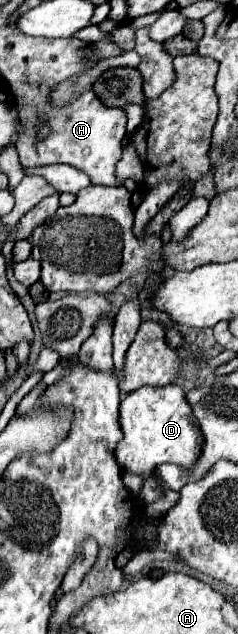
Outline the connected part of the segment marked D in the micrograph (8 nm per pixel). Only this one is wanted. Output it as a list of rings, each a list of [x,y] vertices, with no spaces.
[[[170,384],[162,388],[142,386],[120,402],[120,424],[124,438],[116,446],[116,458],[124,472],[150,476],[158,464],[170,462],[182,470],[190,470],[200,458],[202,430],[192,418],[190,404],[180,386]]]

